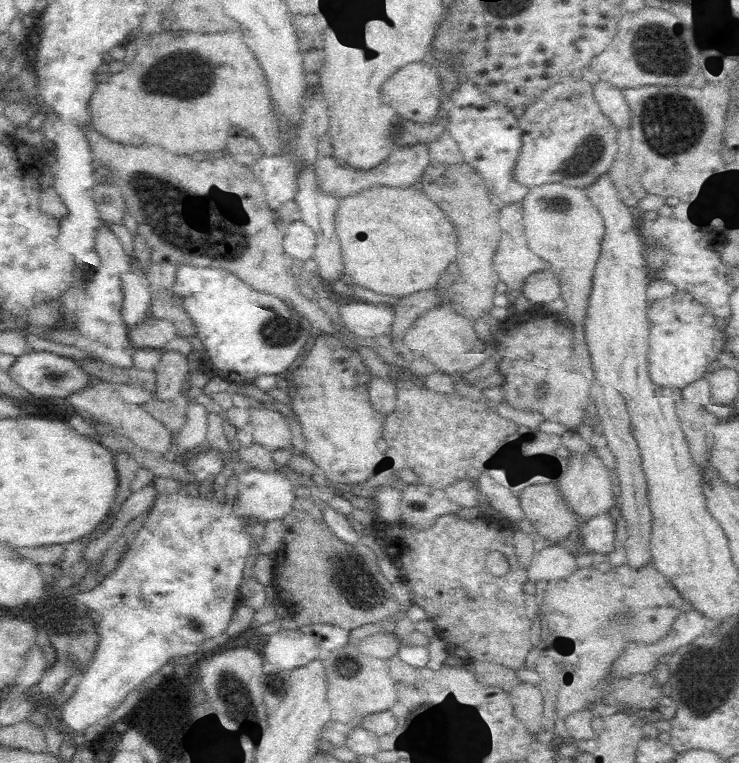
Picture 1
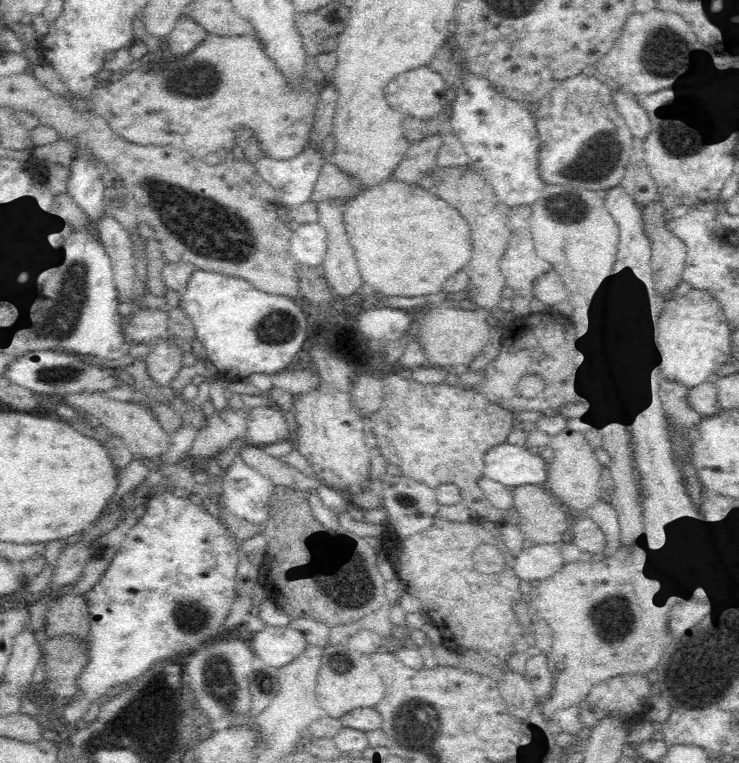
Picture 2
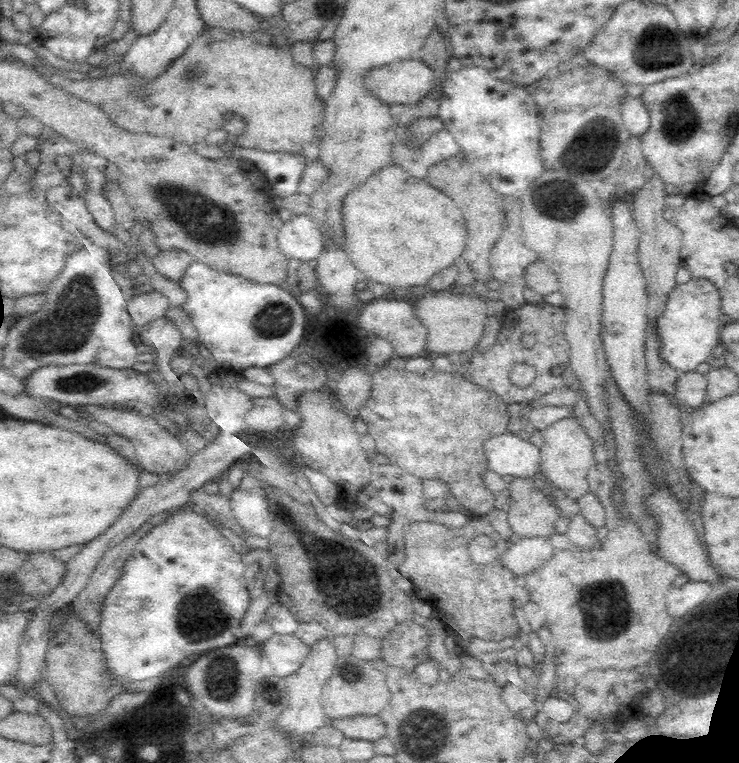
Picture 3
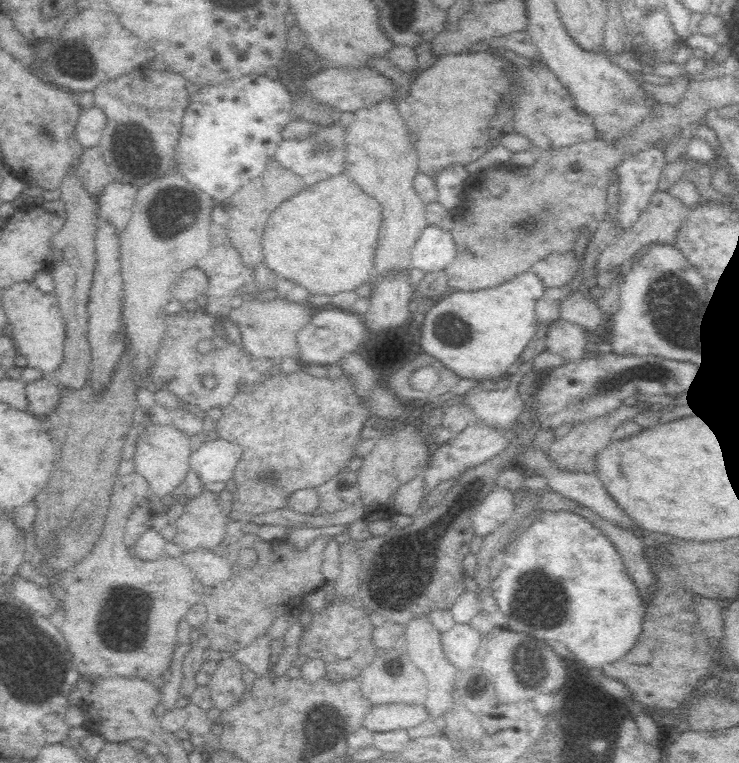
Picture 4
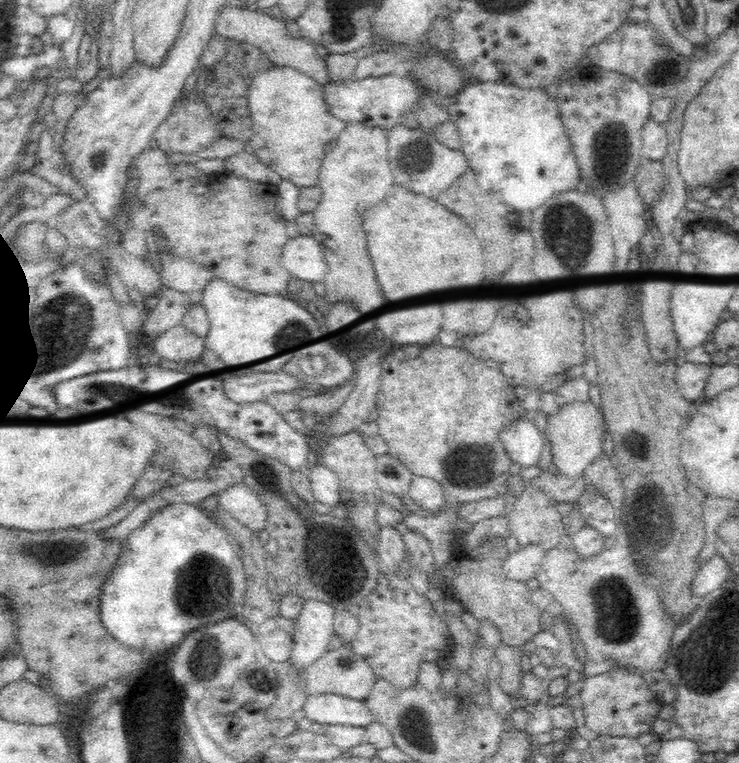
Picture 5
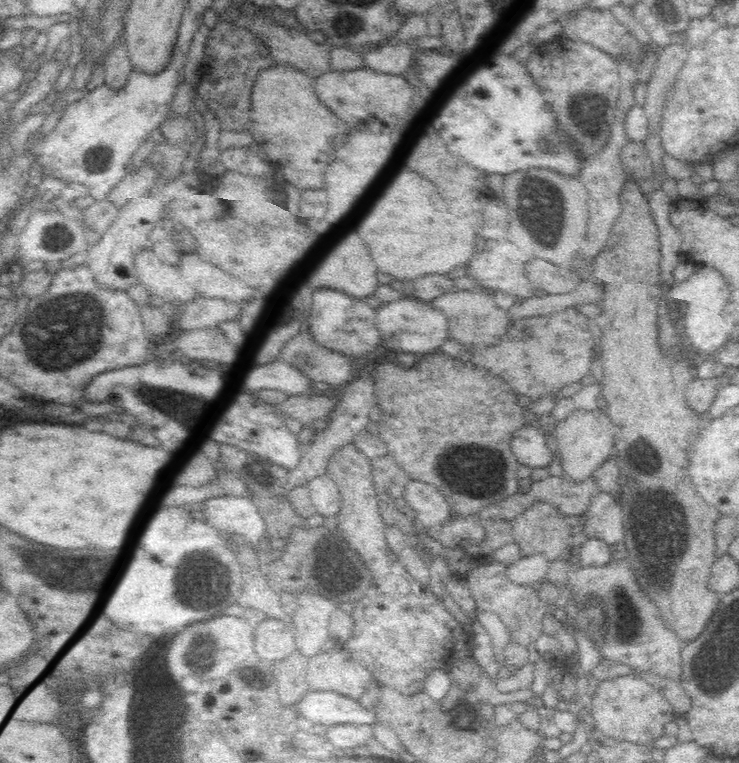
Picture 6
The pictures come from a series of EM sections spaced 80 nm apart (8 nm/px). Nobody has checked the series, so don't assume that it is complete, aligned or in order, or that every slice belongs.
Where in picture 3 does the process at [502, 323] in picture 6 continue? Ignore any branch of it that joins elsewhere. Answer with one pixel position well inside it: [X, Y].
[453, 325]

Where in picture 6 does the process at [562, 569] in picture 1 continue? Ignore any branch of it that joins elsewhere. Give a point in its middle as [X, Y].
[531, 570]

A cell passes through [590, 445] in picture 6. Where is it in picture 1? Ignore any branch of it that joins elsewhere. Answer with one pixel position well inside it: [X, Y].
[587, 485]

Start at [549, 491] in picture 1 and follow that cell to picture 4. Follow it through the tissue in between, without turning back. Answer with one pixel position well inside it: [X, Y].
[202, 525]

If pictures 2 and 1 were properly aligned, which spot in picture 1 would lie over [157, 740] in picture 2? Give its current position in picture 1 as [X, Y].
[167, 743]

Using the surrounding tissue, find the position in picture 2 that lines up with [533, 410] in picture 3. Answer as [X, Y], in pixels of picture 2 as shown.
[541, 419]

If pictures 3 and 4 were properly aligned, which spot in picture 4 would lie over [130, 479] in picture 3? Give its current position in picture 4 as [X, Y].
[616, 470]

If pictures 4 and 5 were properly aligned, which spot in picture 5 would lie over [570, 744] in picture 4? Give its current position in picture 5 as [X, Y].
[167, 740]

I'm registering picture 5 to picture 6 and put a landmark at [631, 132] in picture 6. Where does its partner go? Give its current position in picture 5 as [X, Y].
[653, 152]

